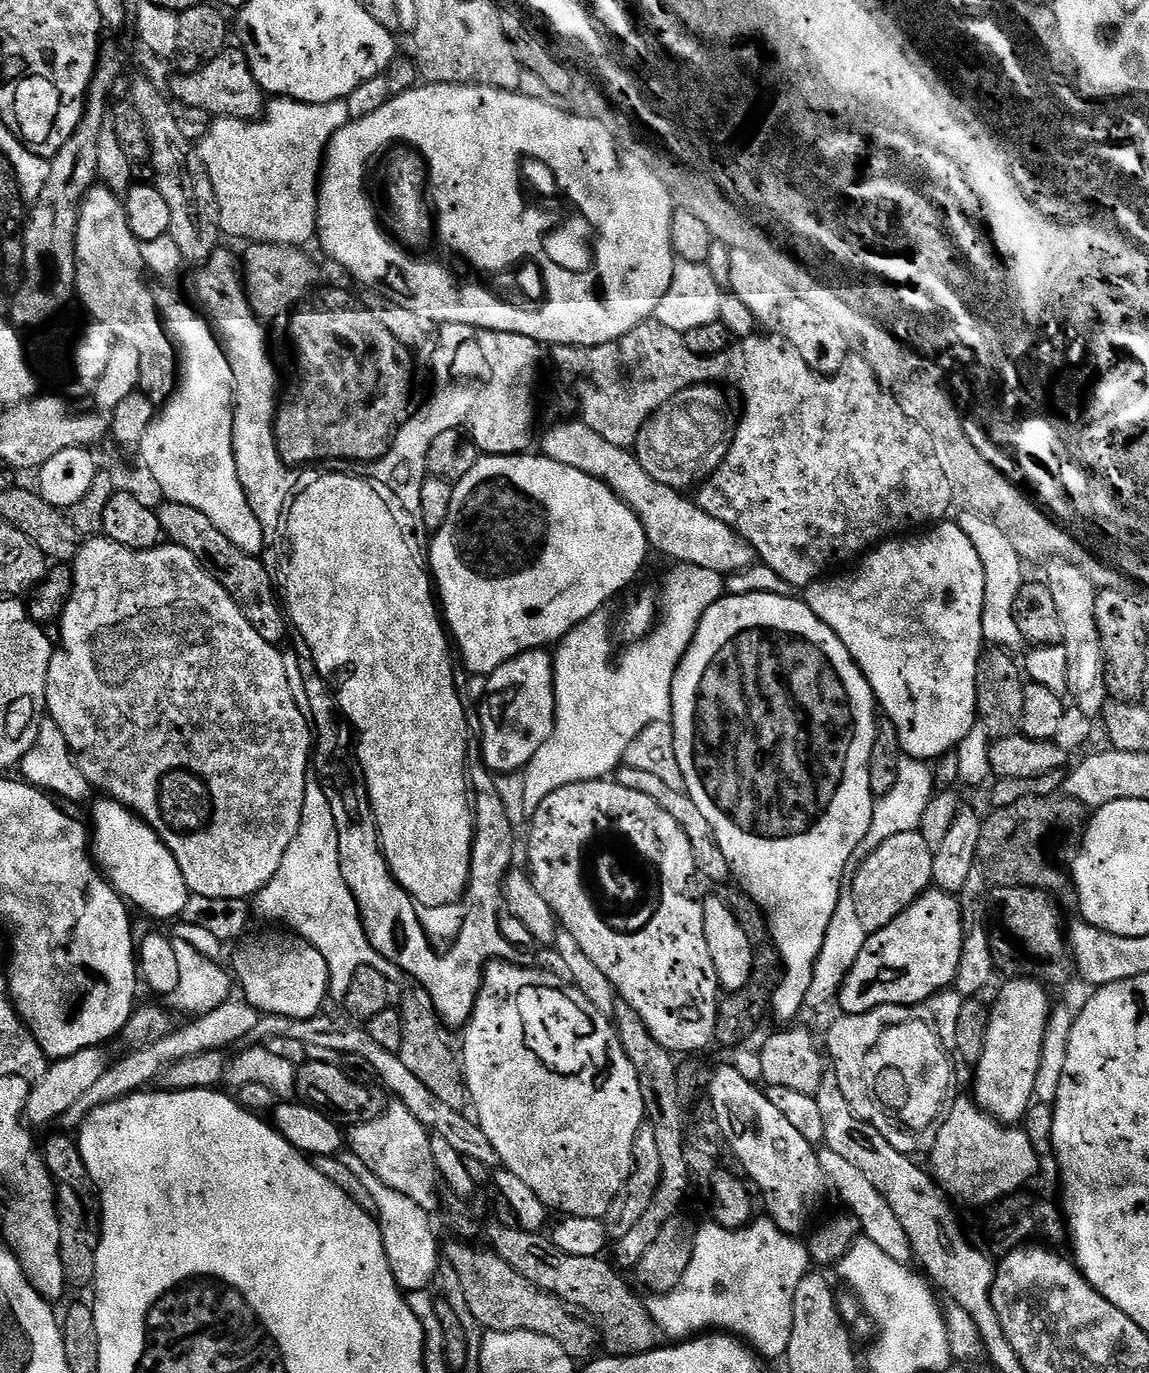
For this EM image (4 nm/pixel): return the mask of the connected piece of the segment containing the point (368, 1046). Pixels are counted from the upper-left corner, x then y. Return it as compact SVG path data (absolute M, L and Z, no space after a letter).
M261 1015L258 1026L250 1030L247 1043L252 1046L267 1045L268 1040L274 1038L290 1038L293 1041L302 1042L306 1049L326 1050L329 1054L340 1052L341 1057L350 1054L358 1054L361 1058L366 1058L373 1065L378 1074L381 1085L399 1102L402 1103L414 1118L422 1122L424 1128L433 1135L438 1135L447 1140L453 1148L466 1159L474 1159L488 1165L490 1169L497 1169L501 1165L496 1148L490 1143L485 1132L480 1128L477 1121L471 1117L466 1118L464 1112L451 1110L446 1102L441 1102L410 1070L403 1065L400 1057L395 1052L390 1052L379 1046L374 1038L370 1037L367 1027L363 1023L357 1022L347 1015L311 1016L310 1018L282 1018L281 1016Z

